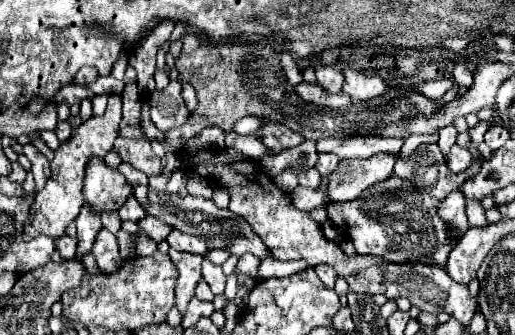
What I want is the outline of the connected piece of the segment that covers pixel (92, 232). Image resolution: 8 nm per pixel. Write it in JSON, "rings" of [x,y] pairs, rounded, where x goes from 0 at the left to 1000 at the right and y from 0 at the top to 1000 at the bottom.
{"rings":[[[165,609],[146,663],[150,663],[150,716],[153,716],[150,770],[157,770],[165,752],[177,746],[177,734],[184,722],[184,704],[196,687],[196,657],[192,657],[192,639],[184,639],[173,621],[173,609]]]}

